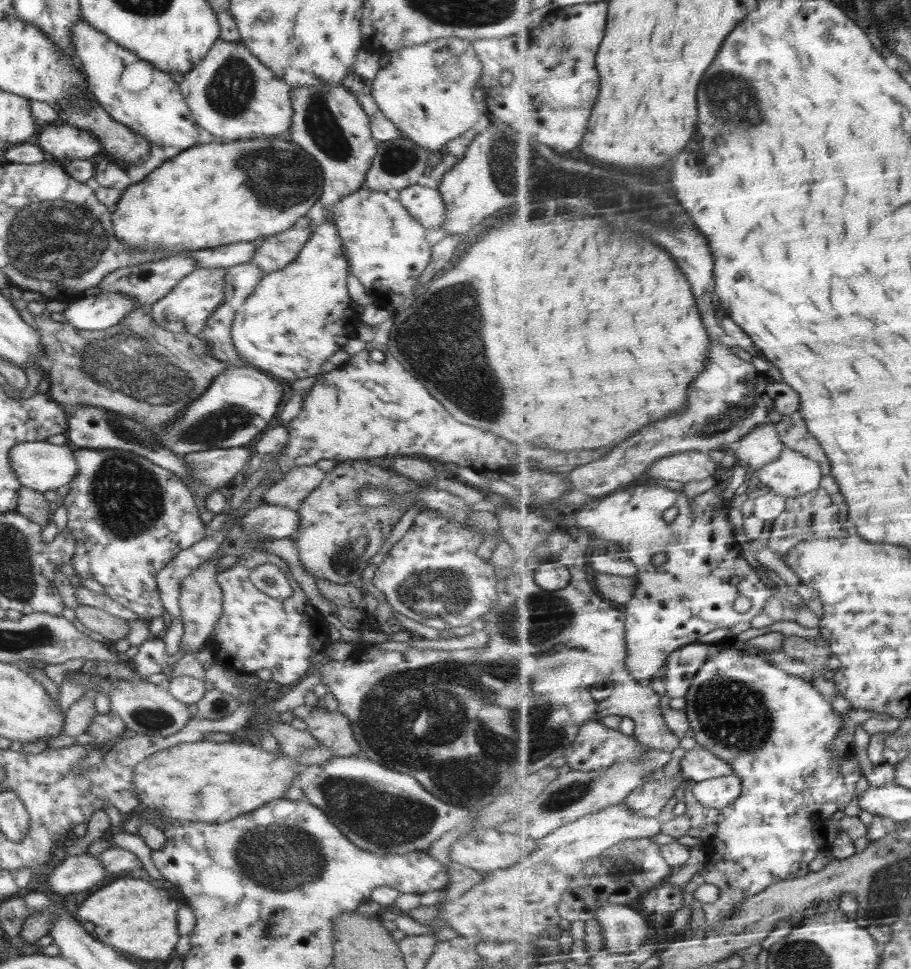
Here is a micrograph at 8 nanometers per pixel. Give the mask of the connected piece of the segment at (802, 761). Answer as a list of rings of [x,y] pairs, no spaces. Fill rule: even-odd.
[[[737,646],[717,648],[696,675],[686,698],[686,711],[698,742],[716,756],[731,762],[736,774],[743,778],[742,796],[728,809],[722,809],[716,820],[718,840],[712,838],[705,845],[707,866],[685,887],[684,907],[692,910],[689,927],[696,931],[724,923],[738,905],[754,899],[773,885],[811,874],[810,864],[816,860],[818,852],[830,849],[828,844],[822,846],[816,842],[822,827],[822,804],[851,801],[860,793],[858,782],[864,772],[852,748],[843,756],[833,755],[829,750],[830,743],[845,725],[844,716],[834,710],[832,701],[804,677],[785,671],[763,655],[750,654]],[[704,884],[716,884],[722,890],[718,902],[705,904],[696,899],[698,888]]]

